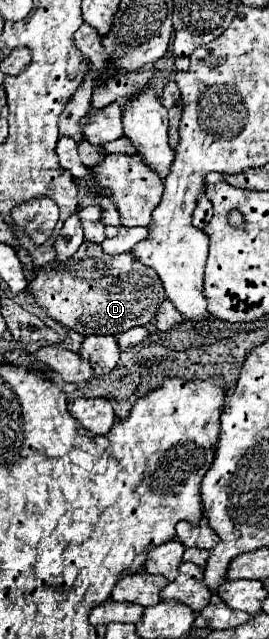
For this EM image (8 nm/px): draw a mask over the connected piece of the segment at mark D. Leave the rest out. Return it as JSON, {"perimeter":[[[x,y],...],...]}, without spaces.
{"perimeter":[[[89,241],[67,261],[65,269],[53,267],[47,273],[39,271],[39,277],[29,283],[27,293],[33,295],[49,317],[81,335],[119,335],[131,327],[143,327],[151,323],[159,305],[165,301],[161,281],[151,267],[139,265],[131,253],[107,257],[97,243]]]}

